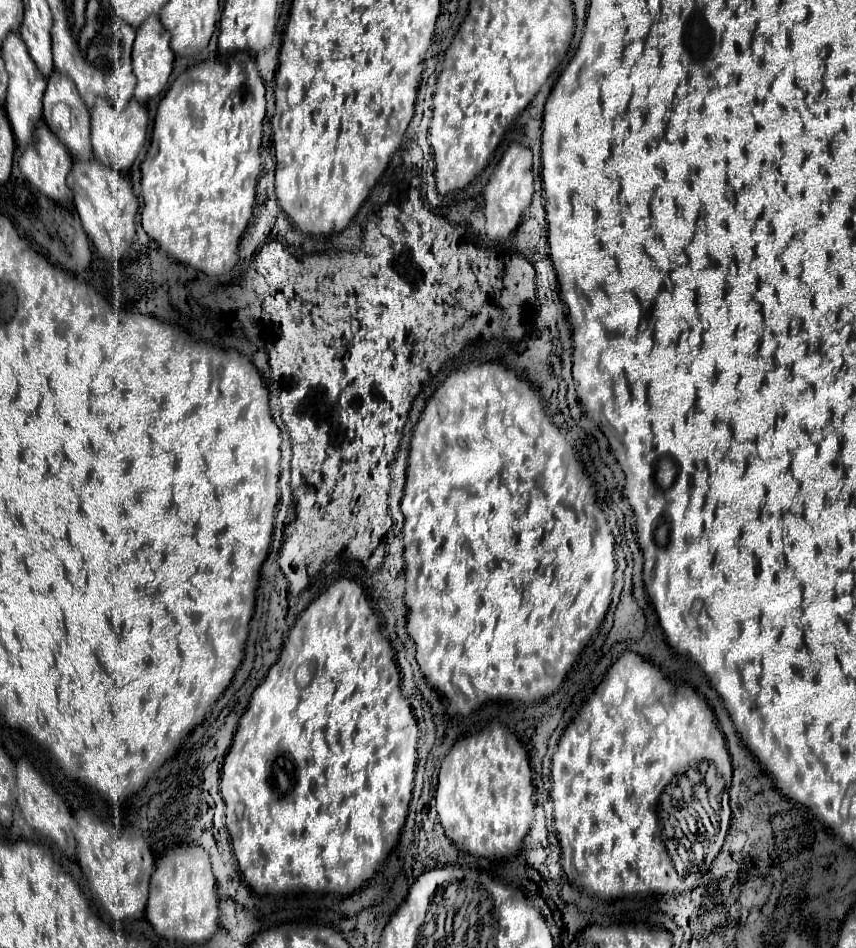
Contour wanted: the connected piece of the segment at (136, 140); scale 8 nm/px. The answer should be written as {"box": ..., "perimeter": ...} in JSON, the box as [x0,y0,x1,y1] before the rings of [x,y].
{"box":[91,99,147,171],"perimeter":[[[99,99],[91,111],[91,145],[93,155],[113,167],[115,171],[129,171],[133,161],[137,159],[141,147],[147,139],[147,109],[143,103],[137,103],[137,99],[129,101],[129,107],[125,111],[117,111],[111,103],[105,103],[105,99]]]}

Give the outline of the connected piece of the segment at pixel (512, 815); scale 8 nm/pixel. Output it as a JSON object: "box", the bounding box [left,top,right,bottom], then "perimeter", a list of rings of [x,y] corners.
{"box":[435,727,535,857],"perimeter":[[[505,727],[461,737],[445,755],[435,795],[437,819],[445,835],[463,851],[479,857],[507,857],[519,851],[535,807],[535,787],[525,747]]]}

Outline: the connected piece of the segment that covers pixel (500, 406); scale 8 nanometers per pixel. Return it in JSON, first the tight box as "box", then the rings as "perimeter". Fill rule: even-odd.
{"box":[401,361,615,713],"perimeter":[[[497,361],[469,363],[457,369],[455,375],[449,375],[427,399],[425,409],[413,429],[401,511],[405,515],[403,559],[407,631],[417,645],[415,659],[425,679],[449,701],[449,713],[459,713],[469,705],[477,707],[479,697],[519,699],[531,703],[549,697],[555,689],[559,689],[575,657],[581,653],[587,641],[599,631],[599,625],[605,619],[605,613],[611,603],[615,557],[609,523],[605,519],[603,509],[597,505],[597,489],[589,487],[589,479],[585,479],[581,463],[577,463],[567,439],[547,417],[535,387]]]}

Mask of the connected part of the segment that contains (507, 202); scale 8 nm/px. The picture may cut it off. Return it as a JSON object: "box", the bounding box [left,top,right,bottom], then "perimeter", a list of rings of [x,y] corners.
{"box":[483,143,533,239],"perimeter":[[[511,143],[503,157],[499,159],[493,175],[489,177],[489,183],[483,191],[483,199],[485,199],[485,207],[483,213],[487,217],[487,237],[489,239],[503,239],[509,237],[509,233],[517,227],[523,209],[531,203],[533,197],[533,155],[531,149],[519,143]]]}

